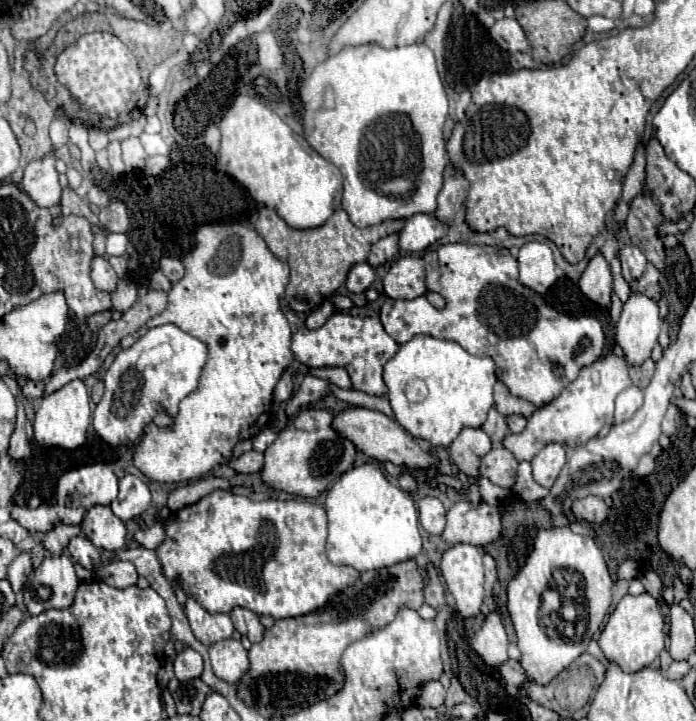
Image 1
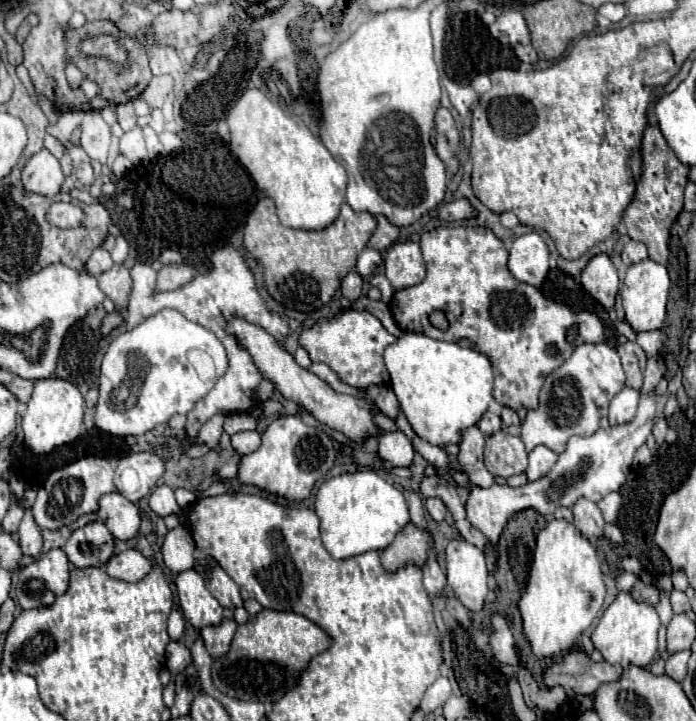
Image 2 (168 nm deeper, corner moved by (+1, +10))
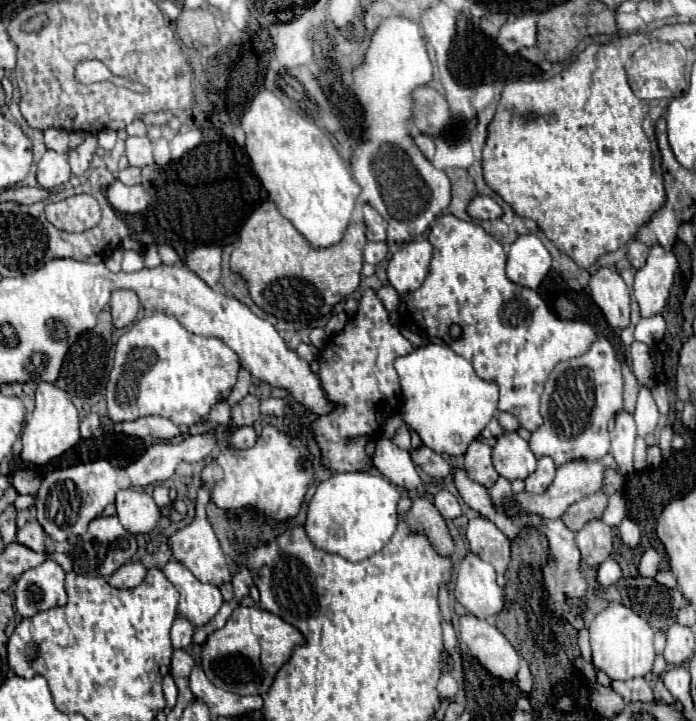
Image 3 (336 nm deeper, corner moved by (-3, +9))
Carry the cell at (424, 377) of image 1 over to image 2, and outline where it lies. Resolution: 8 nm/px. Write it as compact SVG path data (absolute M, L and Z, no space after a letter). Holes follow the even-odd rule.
M405 333L397 339L397 343L385 349L385 365L391 373L391 387L399 399L403 415L421 439L437 447L459 443L463 439L463 431L477 425L493 397L493 369L489 359L473 349L459 347L457 343L437 341L423 333Z

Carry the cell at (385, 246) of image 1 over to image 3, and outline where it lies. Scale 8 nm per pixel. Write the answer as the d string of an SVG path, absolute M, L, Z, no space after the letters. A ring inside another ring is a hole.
M363 206L363 222L367 226L367 240L369 242L385 242L387 240L387 222L379 216L377 210L371 206Z

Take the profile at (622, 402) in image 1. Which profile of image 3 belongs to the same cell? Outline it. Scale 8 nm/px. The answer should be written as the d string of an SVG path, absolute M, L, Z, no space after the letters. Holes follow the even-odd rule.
M621 410L615 418L615 428L611 432L611 454L615 456L623 474L633 472L633 444L637 438L637 426L631 412Z

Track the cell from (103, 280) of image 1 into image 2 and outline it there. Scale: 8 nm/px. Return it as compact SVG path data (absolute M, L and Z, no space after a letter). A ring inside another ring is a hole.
M115 265L107 273L99 275L101 291L115 303L115 311L125 313L131 293L131 277L123 265Z

